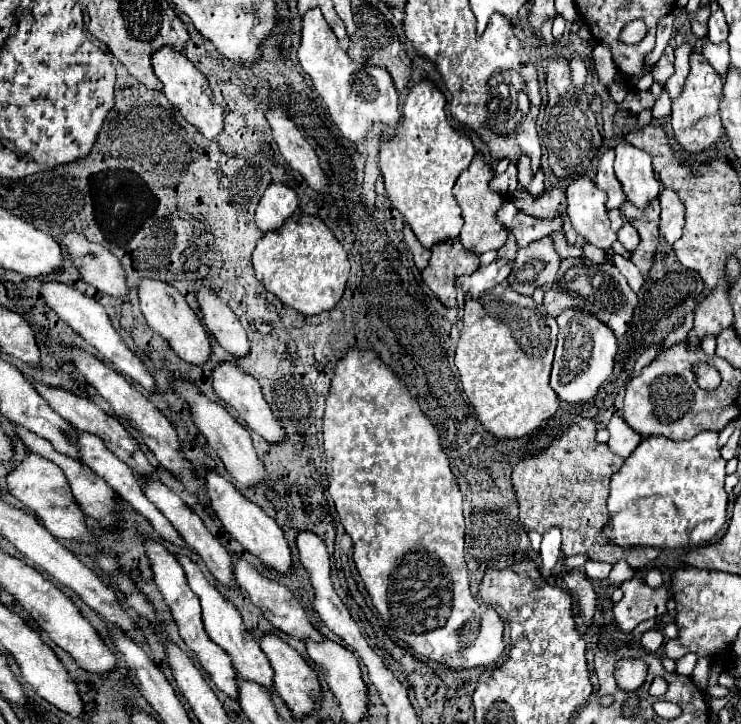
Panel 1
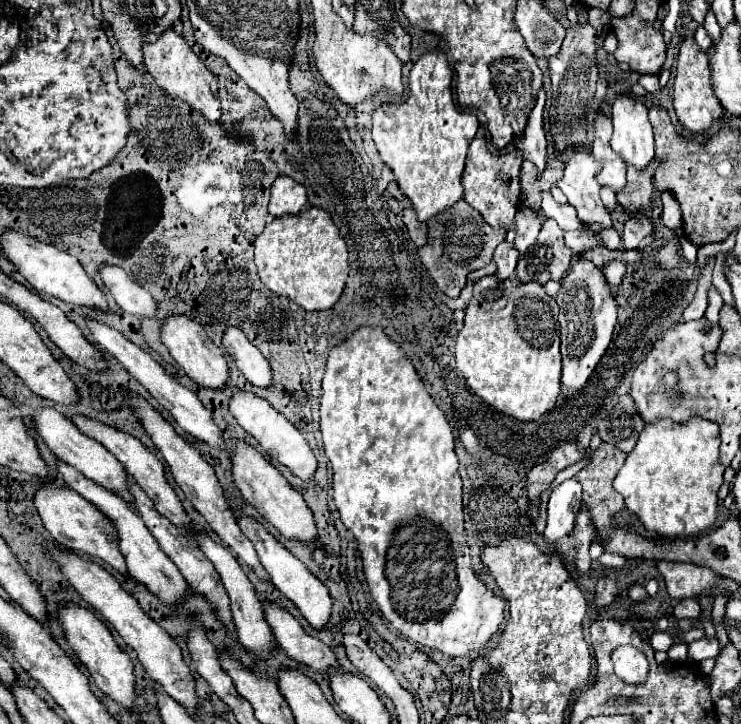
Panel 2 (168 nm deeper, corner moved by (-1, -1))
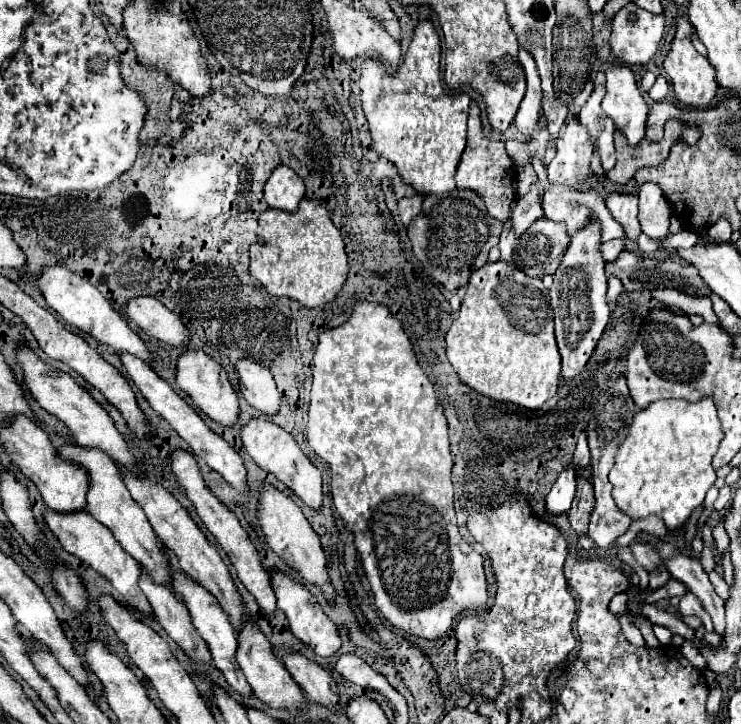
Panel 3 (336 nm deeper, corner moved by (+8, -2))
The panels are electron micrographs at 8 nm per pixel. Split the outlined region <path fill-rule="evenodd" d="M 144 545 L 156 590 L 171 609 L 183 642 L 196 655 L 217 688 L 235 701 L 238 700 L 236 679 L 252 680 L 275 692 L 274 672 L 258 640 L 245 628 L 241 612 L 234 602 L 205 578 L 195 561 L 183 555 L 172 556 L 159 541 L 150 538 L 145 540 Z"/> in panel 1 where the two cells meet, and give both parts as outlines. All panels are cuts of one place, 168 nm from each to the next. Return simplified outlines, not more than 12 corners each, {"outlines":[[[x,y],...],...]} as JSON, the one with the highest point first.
{"outlines":[[[144,545],[156,590],[217,688],[237,701],[231,658],[205,632],[200,600],[167,548]],[[176,559],[200,600],[205,632],[236,679],[275,692],[274,672],[239,608],[195,561]]]}

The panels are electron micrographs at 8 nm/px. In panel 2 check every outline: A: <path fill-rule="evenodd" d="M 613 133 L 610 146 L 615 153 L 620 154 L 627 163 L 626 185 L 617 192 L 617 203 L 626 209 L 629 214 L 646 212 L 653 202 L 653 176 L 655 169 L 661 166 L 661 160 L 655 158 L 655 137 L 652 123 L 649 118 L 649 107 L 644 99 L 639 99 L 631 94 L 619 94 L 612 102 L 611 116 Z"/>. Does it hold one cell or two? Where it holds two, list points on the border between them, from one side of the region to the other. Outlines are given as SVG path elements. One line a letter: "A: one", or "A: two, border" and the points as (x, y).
A: two, border (654, 158), (643, 168), (634, 167), (631, 164), (628, 165)

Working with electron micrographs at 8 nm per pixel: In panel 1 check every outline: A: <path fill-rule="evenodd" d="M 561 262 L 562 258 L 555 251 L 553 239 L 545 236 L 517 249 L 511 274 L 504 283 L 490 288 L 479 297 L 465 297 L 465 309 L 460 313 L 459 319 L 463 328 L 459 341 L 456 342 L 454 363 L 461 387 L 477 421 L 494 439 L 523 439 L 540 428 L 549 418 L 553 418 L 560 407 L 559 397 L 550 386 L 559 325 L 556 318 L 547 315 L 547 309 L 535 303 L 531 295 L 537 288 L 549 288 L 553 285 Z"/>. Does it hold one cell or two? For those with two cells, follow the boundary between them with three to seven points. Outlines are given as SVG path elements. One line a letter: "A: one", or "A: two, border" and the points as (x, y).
A: two, border (505, 281), (515, 291), (530, 296)

